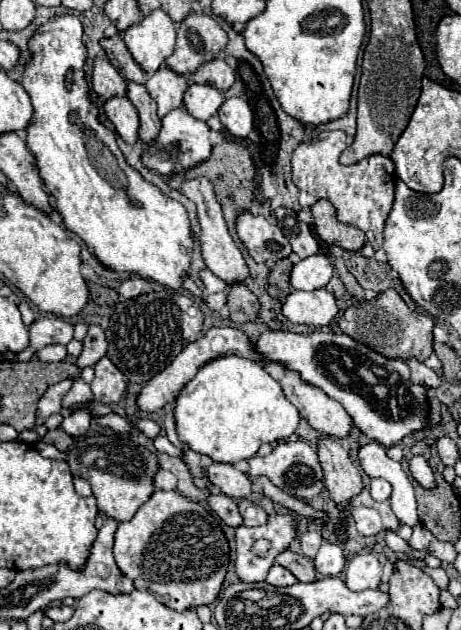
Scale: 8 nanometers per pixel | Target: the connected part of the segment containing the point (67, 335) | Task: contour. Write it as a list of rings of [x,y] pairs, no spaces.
[[[45,315],[45,317],[37,317],[31,323],[29,335],[30,345],[25,351],[16,355],[16,361],[29,361],[34,353],[47,347],[47,345],[51,345],[51,343],[67,345],[73,339],[73,325],[61,317]]]

